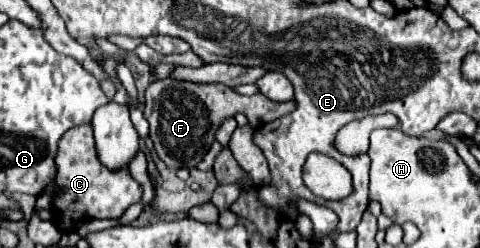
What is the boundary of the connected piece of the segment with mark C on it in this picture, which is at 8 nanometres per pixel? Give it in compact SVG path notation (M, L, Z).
M76 126L64 134L60 140L60 154L56 156L56 206L54 206L54 222L62 230L74 230L80 218L118 218L124 210L136 204L142 196L140 184L130 176L128 170L120 170L120 174L112 174L100 166L94 150L94 134L90 126Z

